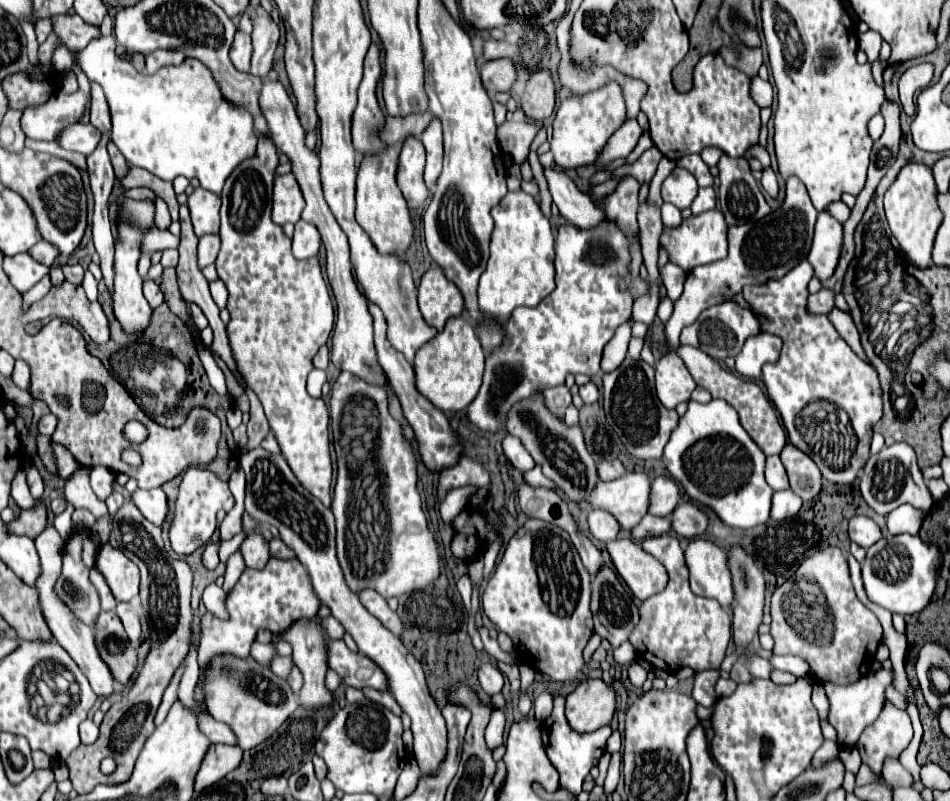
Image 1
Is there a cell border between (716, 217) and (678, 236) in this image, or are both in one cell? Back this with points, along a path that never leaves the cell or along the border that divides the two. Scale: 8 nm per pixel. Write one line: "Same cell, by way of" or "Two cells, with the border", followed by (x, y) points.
Same cell, by way of (713, 234)

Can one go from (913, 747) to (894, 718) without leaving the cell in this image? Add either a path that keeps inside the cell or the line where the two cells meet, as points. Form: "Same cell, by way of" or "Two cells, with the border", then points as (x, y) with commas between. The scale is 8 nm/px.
Two cells, with the border (898, 758), (903, 752), (903, 750), (905, 750), (908, 747), (908, 745), (913, 739), (913, 726), (911, 722), (911, 717), (909, 716), (907, 710)

